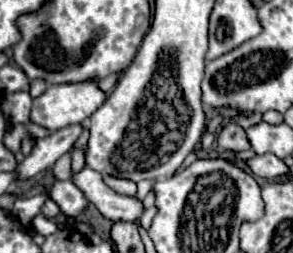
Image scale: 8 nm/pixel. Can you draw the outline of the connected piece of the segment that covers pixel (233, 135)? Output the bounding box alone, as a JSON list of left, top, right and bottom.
[217,123,251,151]

